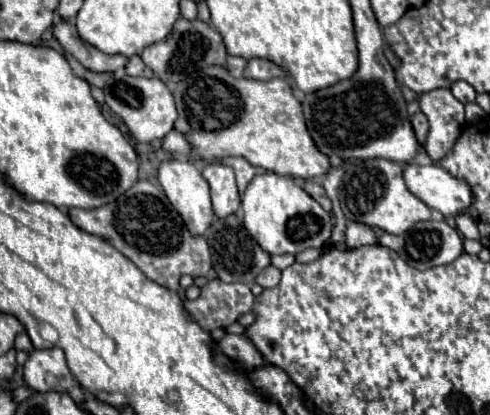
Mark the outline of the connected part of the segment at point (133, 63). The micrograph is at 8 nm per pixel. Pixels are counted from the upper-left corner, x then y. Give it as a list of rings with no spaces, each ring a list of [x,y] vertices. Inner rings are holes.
[[[132,55],[132,57],[128,57],[128,63],[126,63],[126,73],[130,75],[130,77],[140,77],[140,75],[144,75],[144,77],[152,77],[154,73],[142,63],[142,59],[138,57],[138,55]]]

